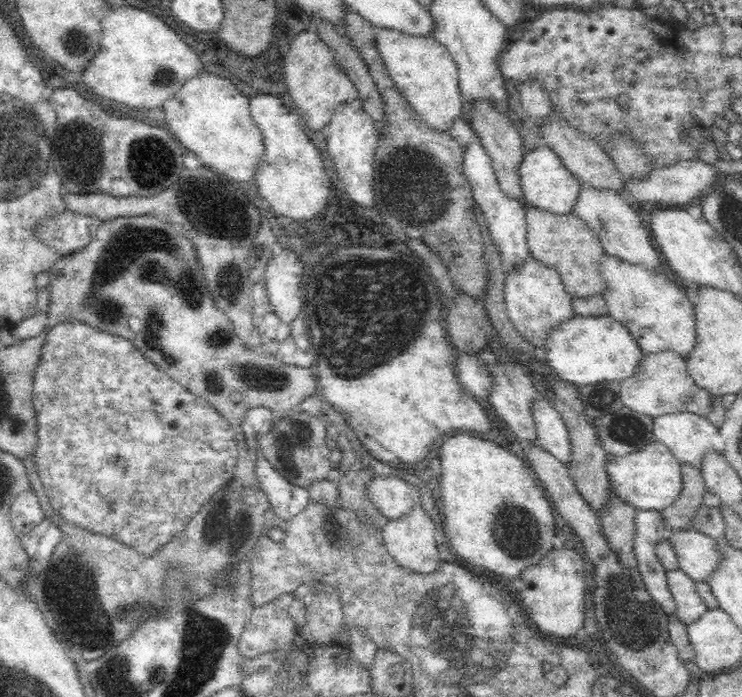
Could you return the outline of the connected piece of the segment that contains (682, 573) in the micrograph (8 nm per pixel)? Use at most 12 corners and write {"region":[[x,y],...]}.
{"region":[[668,570],[680,622],[696,622],[710,606],[686,570]]}

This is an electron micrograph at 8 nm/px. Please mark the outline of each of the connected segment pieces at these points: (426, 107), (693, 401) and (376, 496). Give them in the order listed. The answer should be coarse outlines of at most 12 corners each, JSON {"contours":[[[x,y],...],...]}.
{"contours":[[[376,30],[392,82],[434,130],[462,118],[458,68],[434,36]],[[670,350],[644,354],[620,380],[626,408],[706,418],[714,398]],[[376,474],[368,500],[390,520],[422,506],[422,490],[402,478]]]}

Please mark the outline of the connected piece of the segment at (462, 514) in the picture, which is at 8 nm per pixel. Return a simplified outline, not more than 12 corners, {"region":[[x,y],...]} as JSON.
{"region":[[484,436],[440,448],[444,534],[478,572],[552,550],[546,490]]}

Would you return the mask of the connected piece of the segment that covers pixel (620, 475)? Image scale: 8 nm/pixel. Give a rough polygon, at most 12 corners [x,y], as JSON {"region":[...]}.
{"region":[[662,442],[608,454],[612,490],[638,510],[666,510],[682,490]]}

